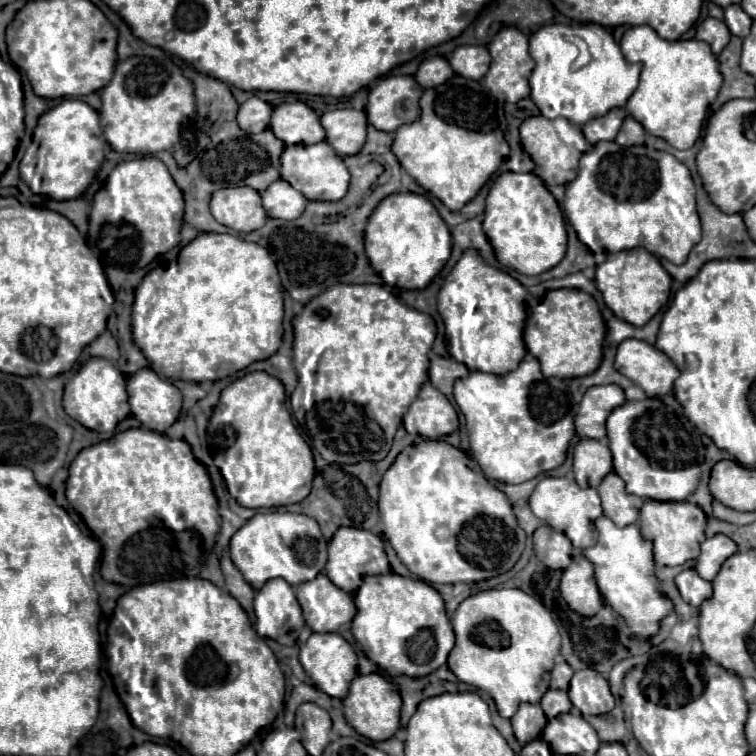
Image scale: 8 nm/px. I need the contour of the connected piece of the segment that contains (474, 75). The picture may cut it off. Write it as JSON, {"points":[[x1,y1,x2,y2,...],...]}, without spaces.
{"points":[[460,46,452,52,452,58,448,62,456,74,470,80,480,80,488,72,490,54,486,46]]}

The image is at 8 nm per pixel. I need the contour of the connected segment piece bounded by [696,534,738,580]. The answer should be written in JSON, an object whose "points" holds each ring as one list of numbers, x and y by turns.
{"points":[[722,534,704,540,700,548,702,548,702,552,696,560,696,572,704,580,712,580,718,574,724,560,730,558,738,550,738,546,728,536,722,536]]}

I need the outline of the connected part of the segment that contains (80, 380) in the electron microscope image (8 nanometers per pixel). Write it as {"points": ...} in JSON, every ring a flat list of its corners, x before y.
{"points":[[90,358,80,372,66,382,64,398,62,398,64,412,94,432,114,432,116,424,130,414,128,396,126,396,126,378,120,370,116,370,104,358]]}

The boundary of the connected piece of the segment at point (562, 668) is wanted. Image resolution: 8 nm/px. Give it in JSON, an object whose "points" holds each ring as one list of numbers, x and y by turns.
{"points":[[558,660,556,666,554,666,552,672,550,672,550,688,568,690,568,684,570,684,572,674,574,674,574,670,572,670,564,660]]}

